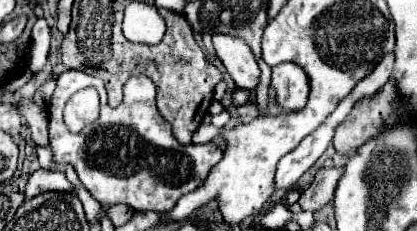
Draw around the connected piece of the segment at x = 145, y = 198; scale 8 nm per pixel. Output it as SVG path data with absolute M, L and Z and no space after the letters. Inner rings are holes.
M68 70L58 76L56 90L48 108L50 120L50 148L56 164L72 164L84 188L102 204L126 204L136 212L156 210L168 212L188 192L202 186L210 168L220 162L222 150L208 144L180 144L170 124L156 108L156 86L146 76L130 78L123 88L123 102L118 108L106 106L102 80L78 70ZM96 88L100 94L100 116L80 134L68 132L62 122L64 102L74 90Z

